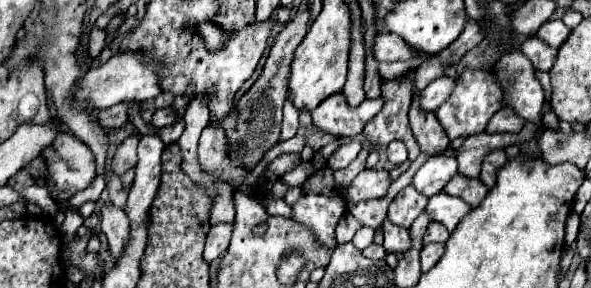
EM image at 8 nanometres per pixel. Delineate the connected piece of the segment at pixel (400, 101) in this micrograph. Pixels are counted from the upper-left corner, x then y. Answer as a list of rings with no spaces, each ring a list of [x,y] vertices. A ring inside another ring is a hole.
[[[412,72],[400,80],[390,80],[390,82],[384,80],[382,96],[384,96],[386,104],[366,124],[366,128],[362,132],[372,144],[378,144],[378,138],[380,138],[380,144],[390,144],[392,140],[404,142],[404,146],[408,148],[410,162],[414,162],[420,154],[420,148],[418,148],[418,144],[412,136],[412,130],[410,130],[410,124],[408,124],[412,92],[414,92]]]

